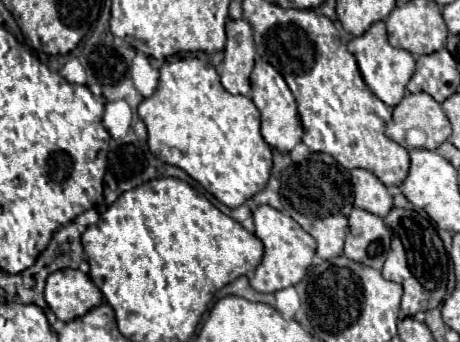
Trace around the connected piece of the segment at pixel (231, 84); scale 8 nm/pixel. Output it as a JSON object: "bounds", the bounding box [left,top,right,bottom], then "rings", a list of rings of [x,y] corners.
{"bounds":[222,20,254,96],"rings":[[[246,20],[226,22],[226,50],[222,60],[222,86],[230,94],[246,96],[250,92],[250,72],[254,68],[254,40],[252,28]]]}

